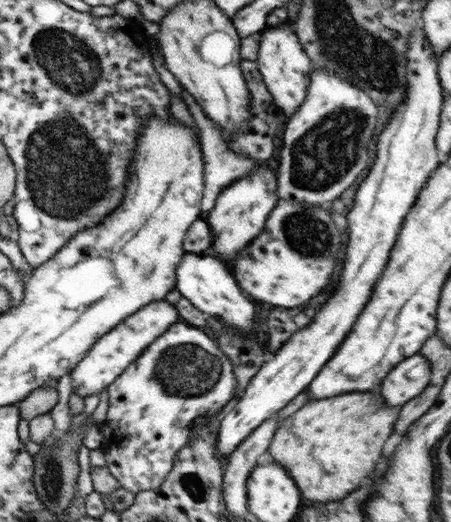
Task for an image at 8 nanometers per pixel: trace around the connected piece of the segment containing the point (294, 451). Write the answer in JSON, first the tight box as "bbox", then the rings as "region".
{"bbox":[270,392,400,500],"region":[[[352,392],[334,400],[310,400],[276,430],[270,454],[298,476],[306,500],[340,500],[372,476],[398,414],[400,408],[388,406],[380,392]]]}

